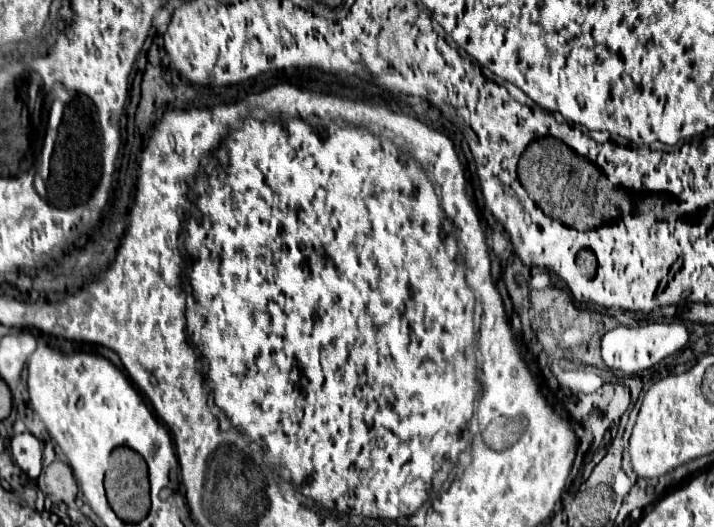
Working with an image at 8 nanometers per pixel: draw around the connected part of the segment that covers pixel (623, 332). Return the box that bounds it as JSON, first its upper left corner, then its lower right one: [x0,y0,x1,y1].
[601,322,687,375]

